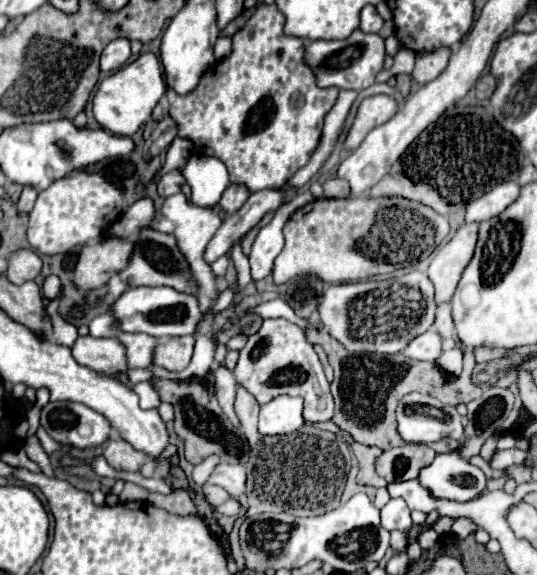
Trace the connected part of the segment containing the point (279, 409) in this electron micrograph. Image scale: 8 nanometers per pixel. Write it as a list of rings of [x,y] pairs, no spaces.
[[[277,396],[269,404],[261,406],[259,432],[261,434],[291,434],[297,432],[303,420],[303,400],[295,396]]]

